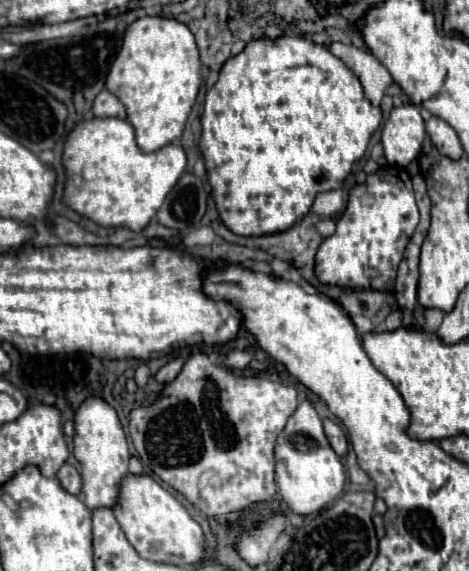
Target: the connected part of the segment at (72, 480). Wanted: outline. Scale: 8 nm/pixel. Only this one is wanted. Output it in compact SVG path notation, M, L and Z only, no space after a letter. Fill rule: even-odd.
M65 463L59 473L57 473L57 479L61 483L61 487L71 493L71 495L79 495L81 493L81 475L77 473L77 469L69 463Z

